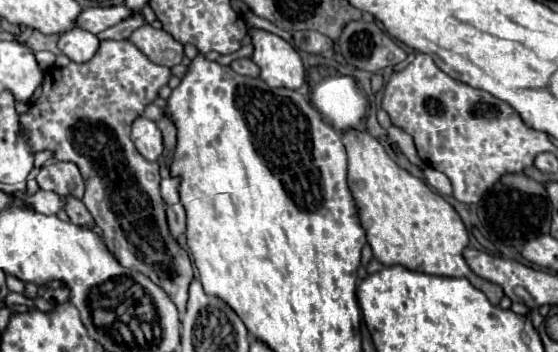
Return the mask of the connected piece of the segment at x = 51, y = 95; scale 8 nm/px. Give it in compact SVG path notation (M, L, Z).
M112 39L100 41L100 49L96 51L96 55L94 55L90 61L86 61L86 63L74 63L74 61L70 61L70 63L68 63L66 67L62 67L62 69L60 69L60 67L52 67L52 69L48 69L48 71L44 73L42 95L28 107L28 111L20 113L20 133L26 135L32 153L38 153L38 151L52 151L52 153L54 153L54 159L58 159L58 161L70 161L70 163L76 163L76 167L80 167L80 173L84 175L84 181L86 181L86 191L84 191L82 203L84 203L86 209L92 213L96 225L102 229L102 233L104 233L102 239L104 239L104 245L108 247L108 251L118 259L118 263L120 263L122 267L132 269L132 271L140 271L140 273L144 273L144 275L148 275L156 285L160 285L160 287L168 293L168 297L170 297L172 303L178 307L178 311L184 313L188 300L188 285L190 285L190 281L194 279L192 263L190 263L188 253L186 253L184 249L180 249L180 245L178 245L176 239L170 235L168 225L166 225L166 203L164 203L162 197L160 197L160 171L158 171L160 165L158 165L156 161L152 163L152 161L144 159L144 157L136 151L136 147L134 147L134 143L132 143L132 139L130 139L130 125L132 125L132 121L134 121L136 117L140 117L140 115L144 113L144 107L146 107L148 103L152 103L152 101L158 97L158 89L160 89L162 85L166 85L168 79L170 79L170 69L152 63L138 47L132 45L130 41L112 41Z

